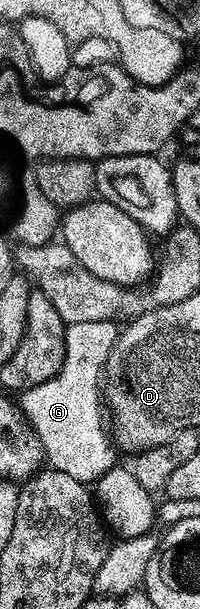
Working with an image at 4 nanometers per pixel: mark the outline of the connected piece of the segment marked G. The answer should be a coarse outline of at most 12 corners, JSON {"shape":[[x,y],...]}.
{"shape":[[116,322],[64,332],[18,406],[47,465],[85,484],[118,462],[102,401]]}

